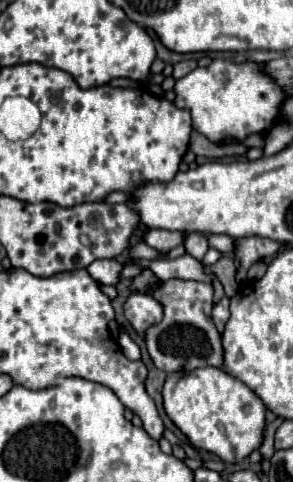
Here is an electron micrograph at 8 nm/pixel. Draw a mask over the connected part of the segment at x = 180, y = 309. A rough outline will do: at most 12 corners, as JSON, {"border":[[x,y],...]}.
{"border":[[212,282],[154,288],[164,318],[146,334],[158,370],[222,368]]}

